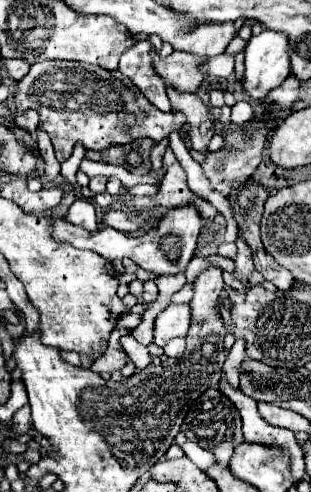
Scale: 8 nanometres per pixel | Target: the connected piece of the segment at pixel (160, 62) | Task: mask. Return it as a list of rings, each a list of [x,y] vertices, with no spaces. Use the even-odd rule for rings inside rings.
[[[174,51],[168,57],[154,57],[154,69],[164,79],[164,83],[170,83],[172,87],[188,93],[196,93],[202,83],[206,81],[206,75],[200,71],[200,65],[206,61],[206,57],[186,53],[186,51]]]

